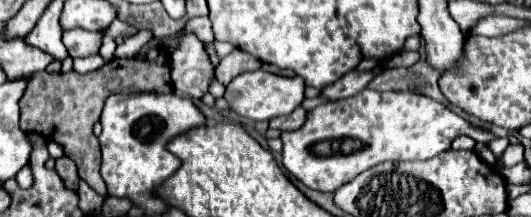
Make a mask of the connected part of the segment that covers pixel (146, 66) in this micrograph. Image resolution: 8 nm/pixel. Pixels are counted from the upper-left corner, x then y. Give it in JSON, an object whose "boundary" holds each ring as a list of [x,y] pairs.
{"boundary":[[[161,50],[155,60],[127,60],[127,64],[123,66],[119,64],[117,68],[107,70],[107,74],[105,66],[89,74],[79,74],[75,70],[67,74],[37,72],[31,76],[27,90],[19,100],[23,132],[39,134],[45,140],[55,140],[57,144],[61,144],[65,156],[77,164],[81,180],[85,180],[103,198],[107,198],[107,188],[99,174],[101,152],[99,140],[93,134],[93,124],[99,120],[105,100],[117,92],[173,92],[173,82],[169,74],[169,54],[165,50]]]}

